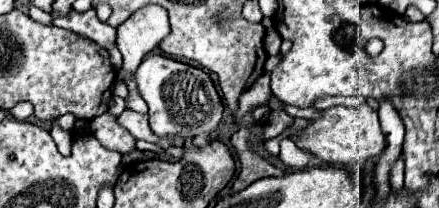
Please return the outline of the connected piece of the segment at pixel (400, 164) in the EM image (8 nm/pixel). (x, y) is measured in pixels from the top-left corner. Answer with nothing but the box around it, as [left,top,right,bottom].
[390,156,404,188]

